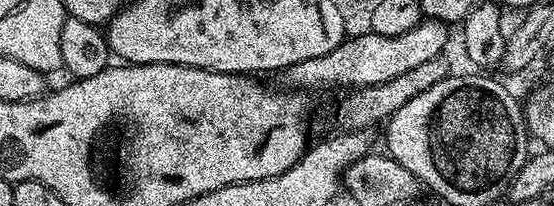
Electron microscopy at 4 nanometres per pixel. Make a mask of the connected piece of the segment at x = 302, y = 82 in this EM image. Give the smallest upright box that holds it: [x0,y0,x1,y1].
[279,20,450,92]

